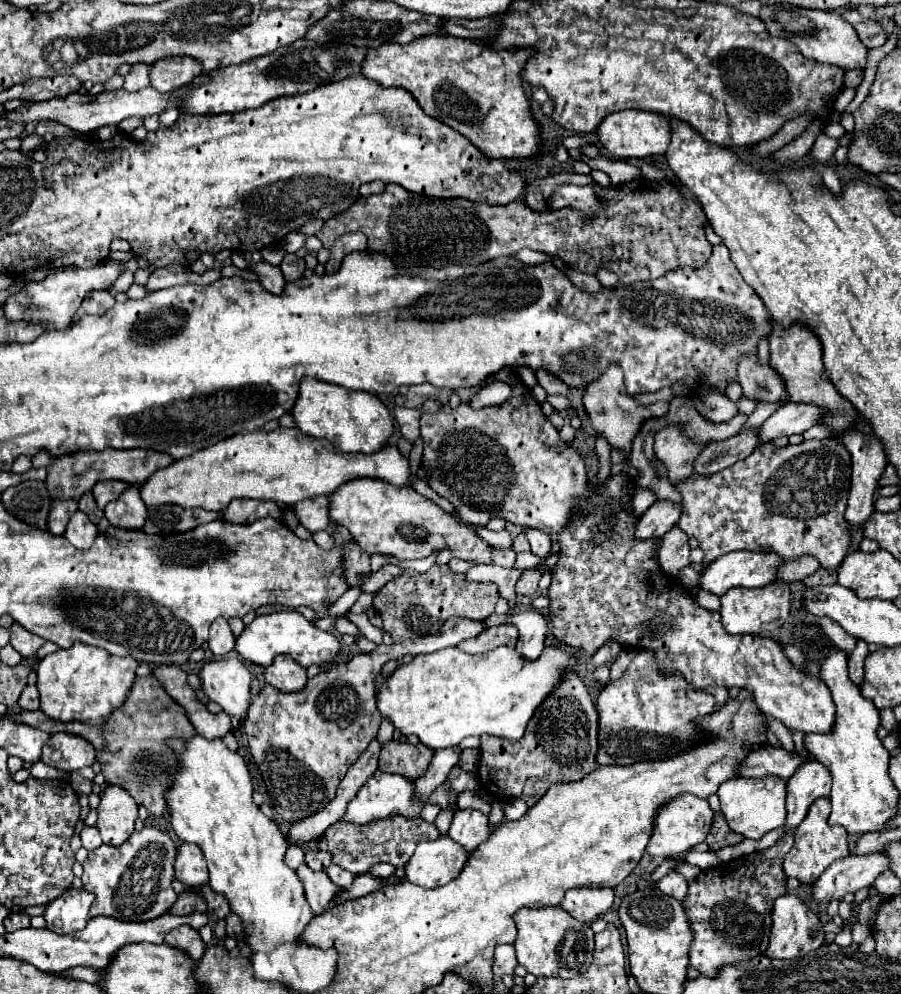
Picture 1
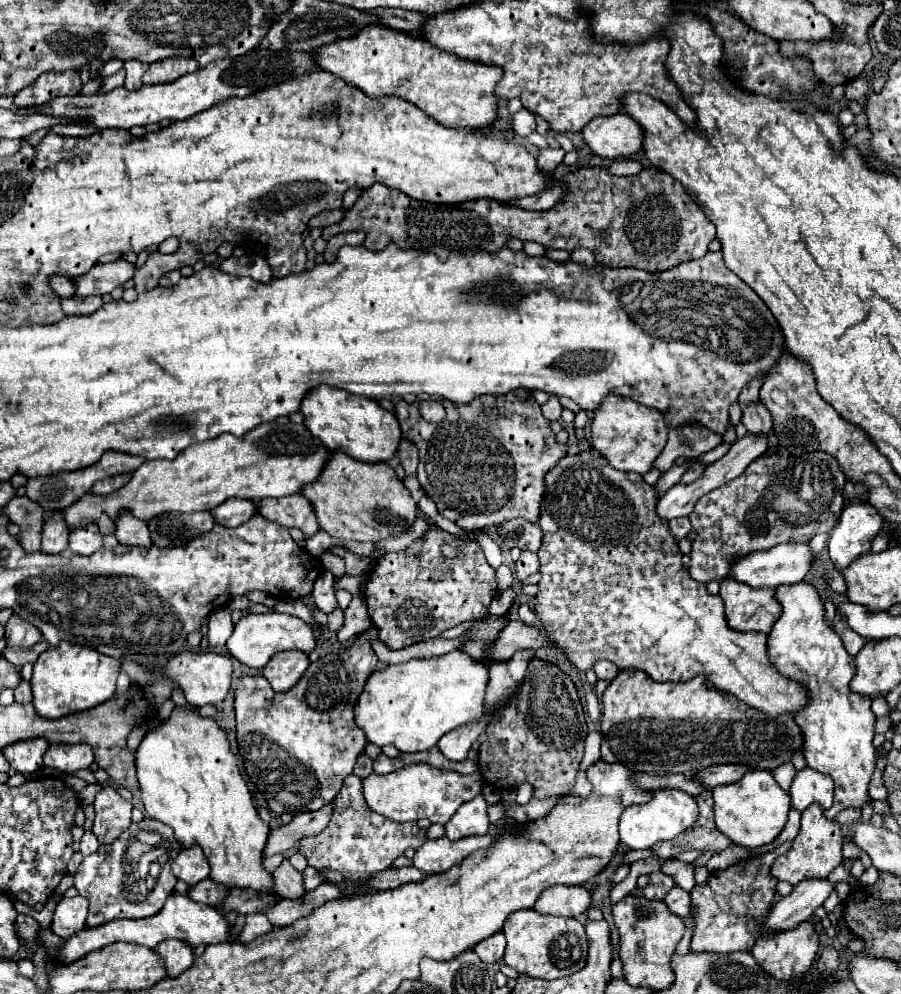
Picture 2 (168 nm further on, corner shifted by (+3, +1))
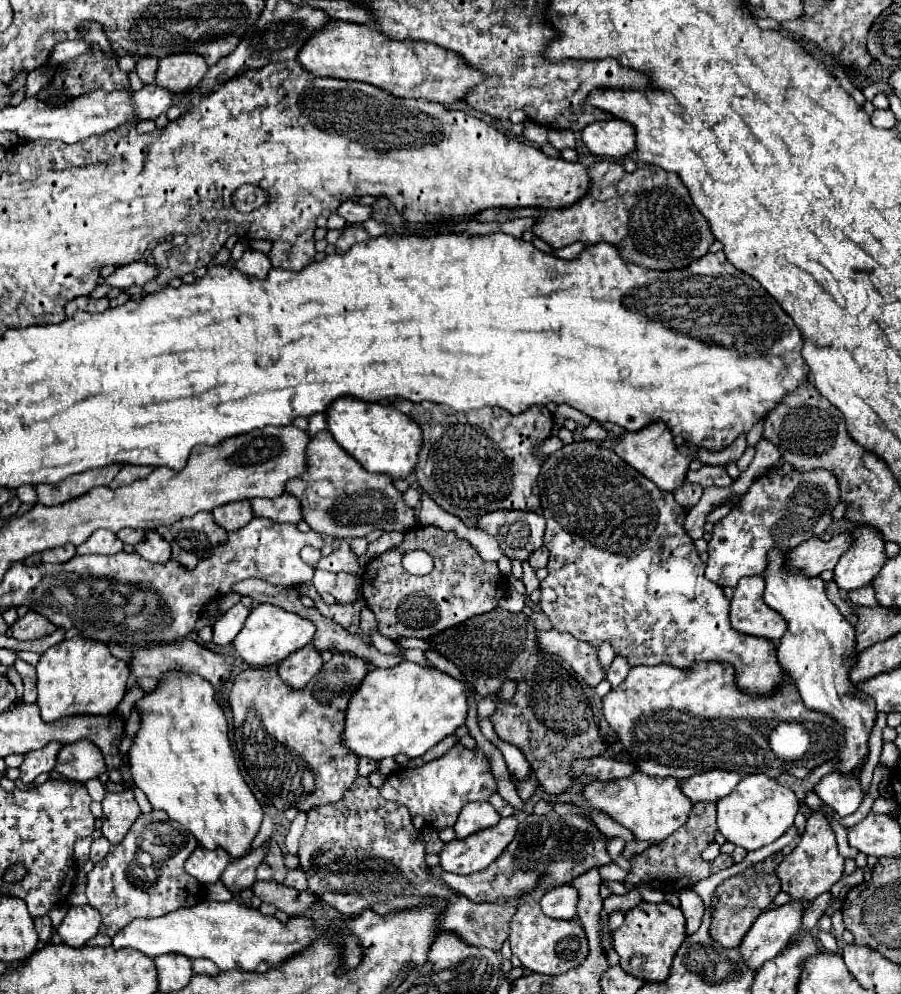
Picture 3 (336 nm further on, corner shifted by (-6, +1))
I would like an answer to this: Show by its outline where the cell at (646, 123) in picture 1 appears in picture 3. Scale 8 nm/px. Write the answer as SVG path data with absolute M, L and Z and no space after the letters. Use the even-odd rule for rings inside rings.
M610 119L610 121L594 121L582 131L582 141L590 153L600 157L620 159L626 153L634 151L634 129L626 121Z

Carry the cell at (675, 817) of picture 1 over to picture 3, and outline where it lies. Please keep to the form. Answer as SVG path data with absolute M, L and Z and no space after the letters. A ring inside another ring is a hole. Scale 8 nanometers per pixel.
M640 771L622 779L592 781L584 785L582 795L594 809L606 813L622 827L628 827L636 839L656 843L664 841L678 827L682 827L688 821L692 809L692 801L680 793L678 781L674 777L650 777Z

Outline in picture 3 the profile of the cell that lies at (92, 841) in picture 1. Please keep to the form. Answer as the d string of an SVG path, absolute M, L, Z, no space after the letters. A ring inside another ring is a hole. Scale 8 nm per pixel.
M104 837L96 839L96 841L92 843L92 851L90 851L90 861L92 861L92 863L96 863L96 861L104 859L104 857L108 855L108 851L110 851L110 843L108 843L108 841L104 839Z

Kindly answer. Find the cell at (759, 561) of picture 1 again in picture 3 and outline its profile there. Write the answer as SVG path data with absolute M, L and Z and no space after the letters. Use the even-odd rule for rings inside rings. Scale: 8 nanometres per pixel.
M840 533L830 541L808 539L800 543L796 549L788 553L786 569L788 571L804 571L808 577L816 577L826 569L834 569L842 553L846 553L852 545L850 533Z

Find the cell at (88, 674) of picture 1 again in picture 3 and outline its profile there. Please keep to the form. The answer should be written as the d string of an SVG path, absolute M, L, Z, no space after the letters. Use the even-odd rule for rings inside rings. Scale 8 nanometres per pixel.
M84 637L64 639L42 653L38 665L38 701L44 721L58 721L70 715L112 715L124 697L130 675L128 665L116 659L108 645Z

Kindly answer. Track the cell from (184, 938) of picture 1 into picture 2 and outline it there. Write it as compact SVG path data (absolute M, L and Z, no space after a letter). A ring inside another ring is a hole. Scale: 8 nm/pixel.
M163 941L155 951L165 959L169 977L177 977L179 973L183 973L195 959L193 949L189 945L183 945L181 941Z

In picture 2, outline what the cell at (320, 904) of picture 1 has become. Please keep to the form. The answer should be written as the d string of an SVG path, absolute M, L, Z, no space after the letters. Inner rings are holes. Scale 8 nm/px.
M285 859L275 871L273 871L273 881L275 881L275 893L281 895L283 899L299 899L307 891L303 889L303 875L297 871L289 859Z

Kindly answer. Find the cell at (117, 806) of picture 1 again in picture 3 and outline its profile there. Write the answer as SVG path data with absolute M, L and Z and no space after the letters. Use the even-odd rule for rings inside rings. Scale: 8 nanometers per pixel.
M130 789L122 791L122 793L106 793L102 807L104 807L102 835L112 845L118 845L126 837L130 825L136 821L136 817L142 811L140 811L140 807L134 799L134 793Z

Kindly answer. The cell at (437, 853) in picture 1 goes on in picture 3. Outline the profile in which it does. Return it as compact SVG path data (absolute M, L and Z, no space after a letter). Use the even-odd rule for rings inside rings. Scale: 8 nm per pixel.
M516 815L500 819L494 827L472 833L466 839L454 839L444 845L440 859L442 867L456 875L470 875L488 869L492 861L510 845L518 831Z

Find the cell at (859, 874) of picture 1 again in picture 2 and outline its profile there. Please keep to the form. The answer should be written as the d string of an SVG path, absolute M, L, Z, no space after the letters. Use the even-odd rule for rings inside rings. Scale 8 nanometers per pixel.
M829 879L801 881L787 897L783 897L771 907L767 919L763 921L763 927L769 931L793 929L801 921L807 921L833 891L835 883L831 883Z

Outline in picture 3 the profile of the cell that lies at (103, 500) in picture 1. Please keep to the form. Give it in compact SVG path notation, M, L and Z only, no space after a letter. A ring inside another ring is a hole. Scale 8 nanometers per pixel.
M122 465L122 469L118 471L118 475L110 483L110 487L118 489L122 485L130 485L130 483L134 483L138 479L148 477L152 471L154 471L154 467L146 467L146 465Z

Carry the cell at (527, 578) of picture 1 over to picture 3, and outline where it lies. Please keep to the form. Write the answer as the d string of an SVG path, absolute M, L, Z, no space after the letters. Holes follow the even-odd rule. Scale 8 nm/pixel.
M542 545L540 549L532 551L532 555L530 555L528 563L530 563L530 567L532 567L532 569L538 569L538 567L546 567L546 563L548 563L548 549Z

